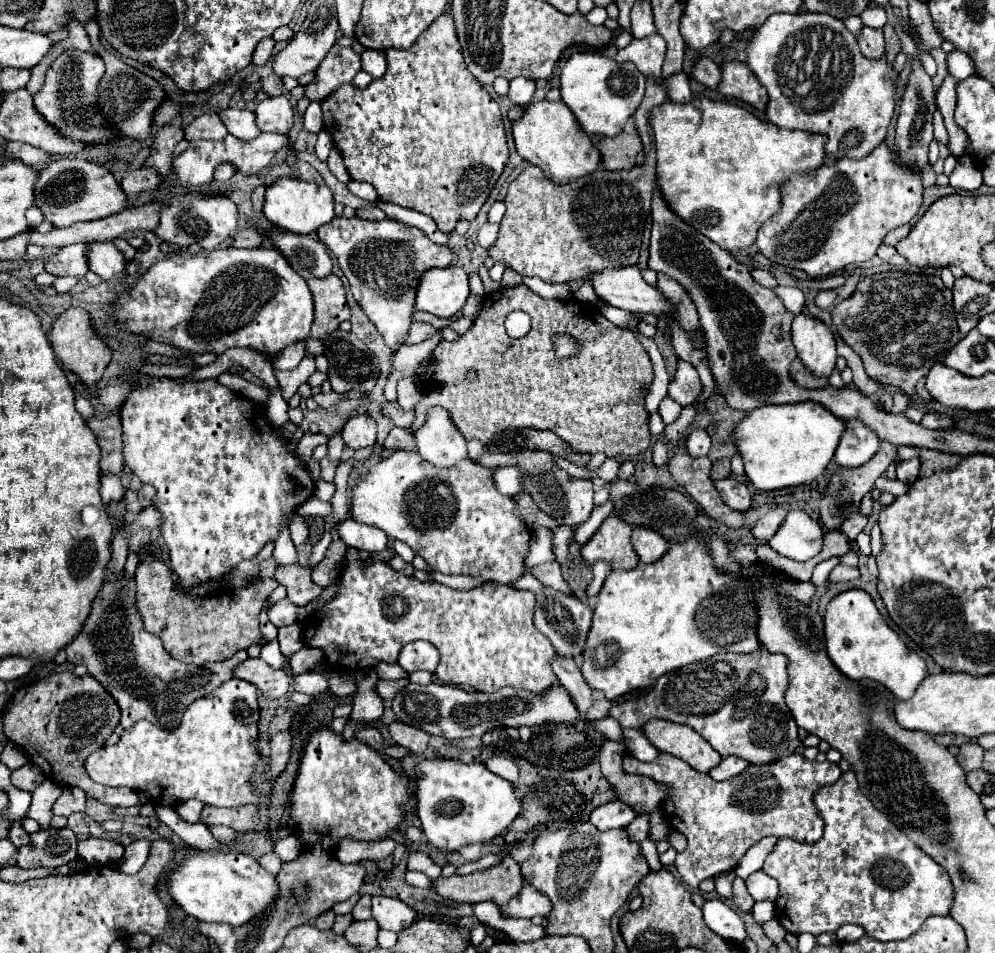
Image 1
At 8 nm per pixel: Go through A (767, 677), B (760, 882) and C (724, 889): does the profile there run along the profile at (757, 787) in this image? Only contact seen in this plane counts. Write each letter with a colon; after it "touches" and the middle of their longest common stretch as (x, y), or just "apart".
A: touches (771, 761)
B: apart
C: touches (723, 873)

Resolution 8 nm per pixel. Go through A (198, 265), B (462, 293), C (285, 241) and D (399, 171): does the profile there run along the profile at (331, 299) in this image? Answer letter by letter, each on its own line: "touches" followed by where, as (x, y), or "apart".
A: touches (313, 306)
B: apart
C: touches (319, 277)
D: apart

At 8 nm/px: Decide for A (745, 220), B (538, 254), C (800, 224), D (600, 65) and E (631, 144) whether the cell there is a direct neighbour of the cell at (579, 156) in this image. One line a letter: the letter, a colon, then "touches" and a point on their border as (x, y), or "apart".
A: apart
B: touches (561, 183)
C: apart
D: touches (575, 118)
E: touches (598, 150)

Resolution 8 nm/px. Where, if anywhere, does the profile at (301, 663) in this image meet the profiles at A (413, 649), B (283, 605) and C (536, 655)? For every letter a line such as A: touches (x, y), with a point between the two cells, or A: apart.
A: apart
B: apart
C: touches (315, 647)

